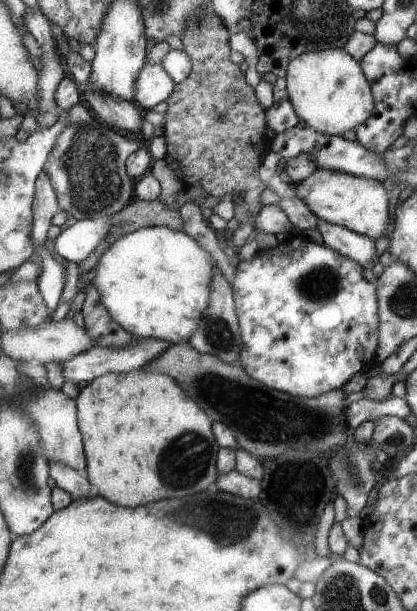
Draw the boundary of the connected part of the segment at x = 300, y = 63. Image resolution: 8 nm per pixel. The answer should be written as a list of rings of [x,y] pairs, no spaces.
[[[343,48],[303,52],[288,61],[285,77],[288,96],[296,114],[320,134],[342,136],[348,130],[356,130],[373,116],[377,106],[364,68]]]

